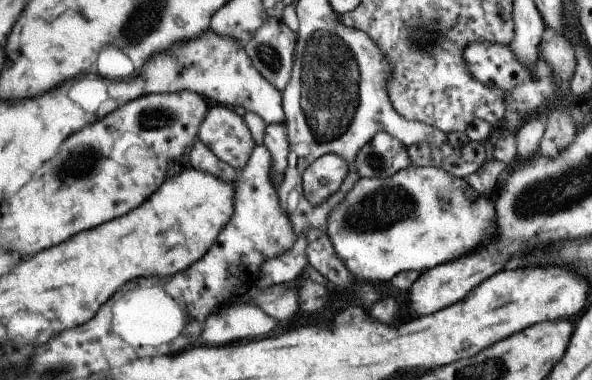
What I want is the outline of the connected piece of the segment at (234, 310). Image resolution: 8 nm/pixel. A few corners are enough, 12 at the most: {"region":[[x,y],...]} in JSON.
{"region":[[237,302],[203,321],[201,339],[225,345],[267,335],[275,321]]}

